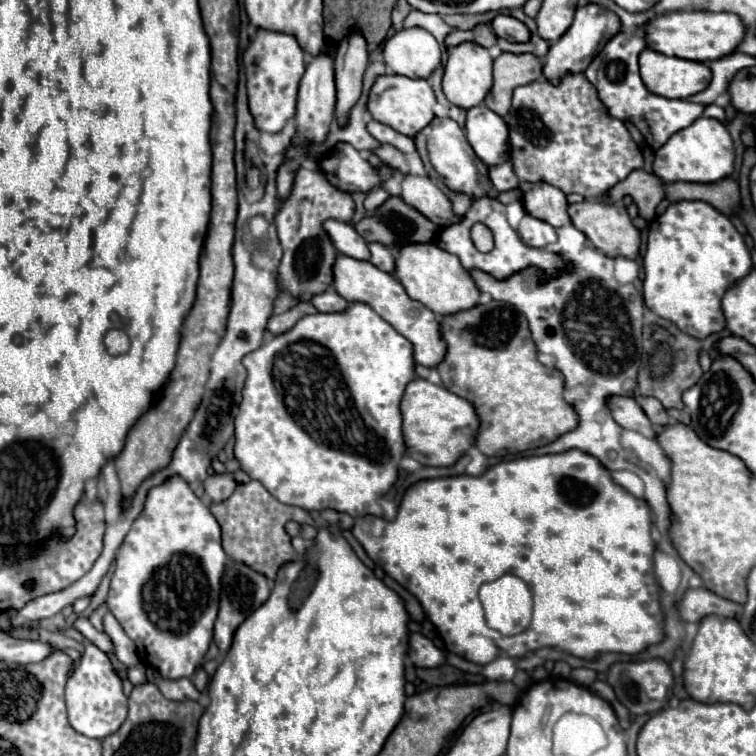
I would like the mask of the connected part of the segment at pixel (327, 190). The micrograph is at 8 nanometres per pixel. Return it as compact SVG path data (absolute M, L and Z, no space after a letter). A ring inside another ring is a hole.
M300 167L294 173L290 197L280 201L276 211L278 239L284 249L284 257L278 267L280 285L284 285L292 295L300 297L302 301L308 301L312 295L326 291L326 287L332 283L332 263L336 257L336 249L326 231L322 229L322 221L338 219L348 223L352 215L354 215L354 201L348 193L338 191L334 185L330 185L320 171Z

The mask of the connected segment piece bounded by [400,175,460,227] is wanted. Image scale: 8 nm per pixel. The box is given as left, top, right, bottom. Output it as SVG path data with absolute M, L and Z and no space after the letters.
M406 175L400 187L402 187L400 197L404 197L404 201L408 201L408 205L412 205L414 209L420 209L420 213L424 213L424 217L428 217L434 225L446 227L454 221L460 221L452 213L446 191L434 185L428 175L424 177Z

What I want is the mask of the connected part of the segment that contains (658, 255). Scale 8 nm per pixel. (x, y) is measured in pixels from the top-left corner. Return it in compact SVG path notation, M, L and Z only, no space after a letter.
M676 201L649 226L644 255L644 303L652 313L672 321L680 331L688 333L690 337L704 339L724 329L720 299L724 291L738 279L742 279L750 269L750 251L738 229L724 213L704 201Z

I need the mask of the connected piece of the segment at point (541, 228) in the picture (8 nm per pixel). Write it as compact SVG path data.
M524 215L518 225L518 235L528 247L548 247L556 243L556 229L546 221Z

